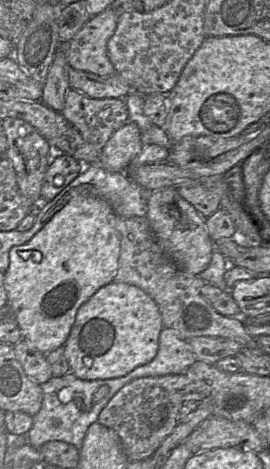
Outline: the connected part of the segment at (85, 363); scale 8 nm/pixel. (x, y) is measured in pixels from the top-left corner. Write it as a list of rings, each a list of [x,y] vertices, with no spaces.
[[[112,281],[99,288],[76,313],[63,346],[70,371],[82,380],[123,377],[156,356],[162,328],[159,308],[148,294],[134,285]]]

